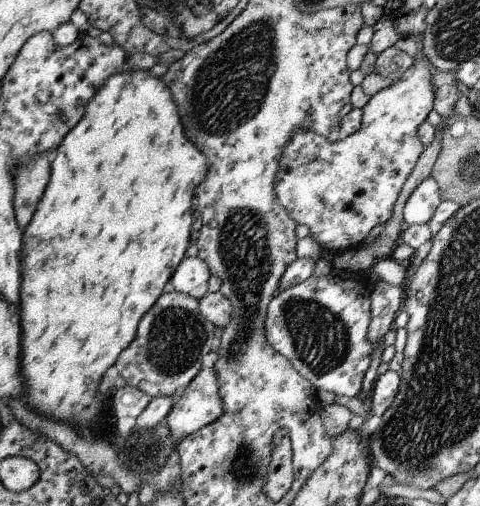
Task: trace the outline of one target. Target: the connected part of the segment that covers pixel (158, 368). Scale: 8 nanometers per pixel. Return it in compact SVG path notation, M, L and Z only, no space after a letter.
M173 291L162 293L163 299L155 302L155 311L138 323L135 343L119 355L115 367L126 385L139 387L153 397L172 397L179 387L189 385L201 369L201 359L211 351L215 327L199 313L199 302L194 297Z

